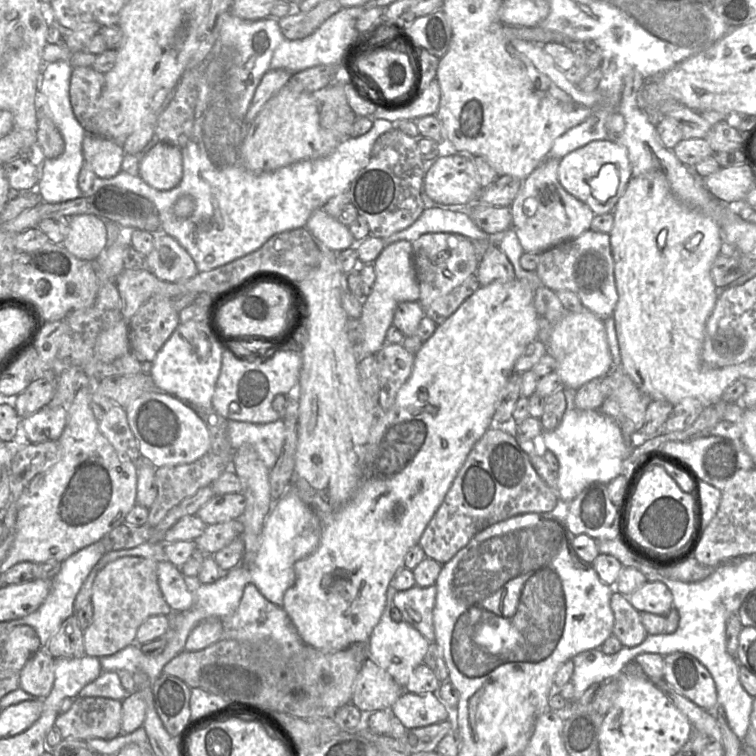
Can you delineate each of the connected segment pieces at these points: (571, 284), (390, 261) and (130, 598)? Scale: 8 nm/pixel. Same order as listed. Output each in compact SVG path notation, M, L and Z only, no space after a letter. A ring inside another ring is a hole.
M590 229L575 239L543 252L539 255L536 272L543 285L552 291L574 292L582 305L602 320L612 317L618 302L618 293L609 233Z
M400 240L384 247L373 262L376 278L372 291L364 298L360 340L353 344L353 351L358 361L376 354L386 343L386 332L393 323L397 306L402 302L416 302L420 298L420 288L416 277L412 243Z
M127 556L108 563L96 575L93 582L91 604L93 619L91 625L83 631L85 654L100 658L110 656L127 646L136 643L138 628L151 616L169 616L173 612L168 605L158 584L158 561L150 558Z

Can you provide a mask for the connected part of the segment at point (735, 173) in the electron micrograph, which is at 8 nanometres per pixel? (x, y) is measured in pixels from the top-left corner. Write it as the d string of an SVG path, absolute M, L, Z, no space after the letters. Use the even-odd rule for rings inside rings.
M745 163L720 168L704 177L704 184L713 197L735 207L745 201L747 193L753 188L751 169Z

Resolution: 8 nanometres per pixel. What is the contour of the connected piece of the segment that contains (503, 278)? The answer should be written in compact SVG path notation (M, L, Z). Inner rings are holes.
M490 246L477 268L477 278L481 286L494 281L509 282L516 279L513 265L498 246Z

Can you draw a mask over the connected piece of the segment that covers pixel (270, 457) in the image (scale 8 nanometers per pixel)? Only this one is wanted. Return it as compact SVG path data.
M282 419L264 424L228 420L227 428L234 451L248 444L269 470L275 466L285 443L285 423Z

